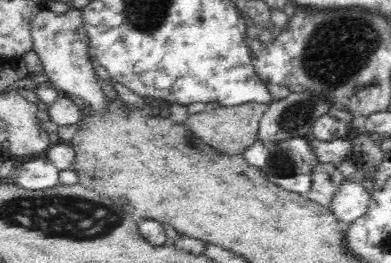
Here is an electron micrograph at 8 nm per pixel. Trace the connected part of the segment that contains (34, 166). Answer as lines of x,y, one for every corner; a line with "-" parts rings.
32,158
22,164
16,180
18,180
18,186
26,190
46,190
46,188
54,188
56,184
60,184
58,174
60,170
50,160

